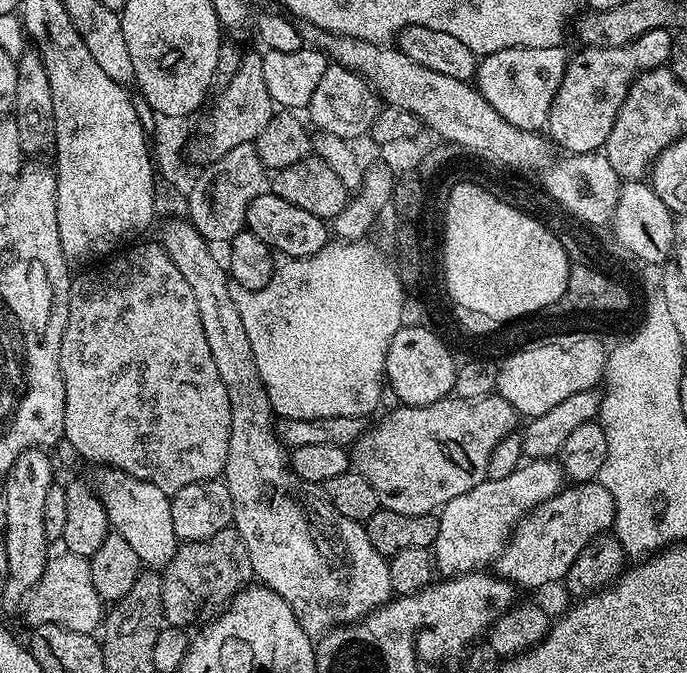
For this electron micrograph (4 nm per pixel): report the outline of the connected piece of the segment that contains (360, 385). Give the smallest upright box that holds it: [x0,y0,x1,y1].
[231,243,400,418]

